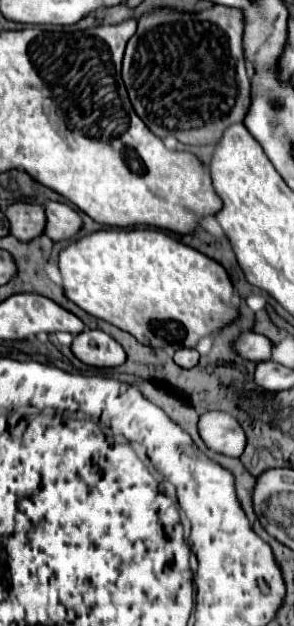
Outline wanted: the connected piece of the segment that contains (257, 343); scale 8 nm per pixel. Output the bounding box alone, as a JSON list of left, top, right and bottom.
[233,332,271,362]

